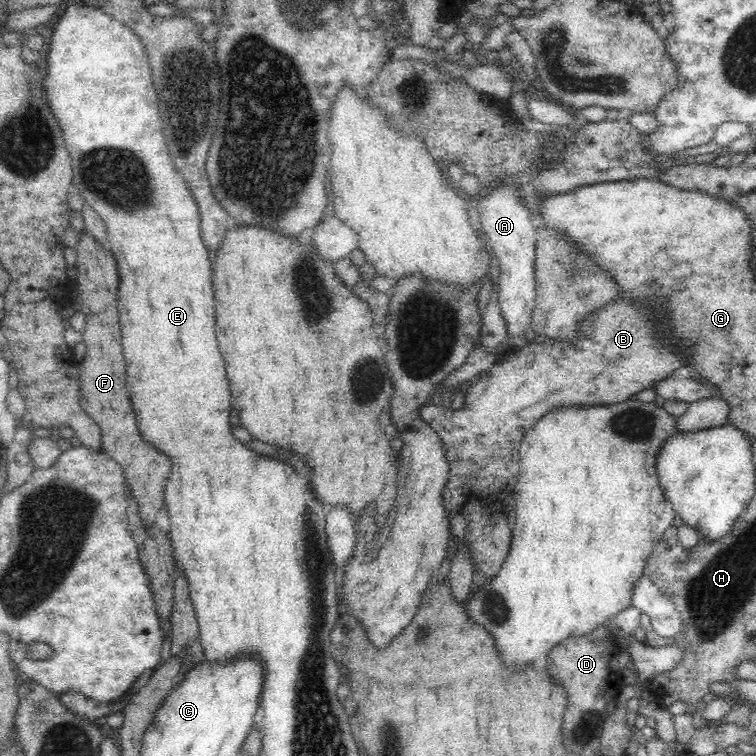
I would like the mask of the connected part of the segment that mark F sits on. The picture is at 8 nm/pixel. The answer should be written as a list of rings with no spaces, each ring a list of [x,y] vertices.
[[[83,231],[76,246],[78,291],[81,313],[86,317],[82,331],[86,346],[84,359],[78,366],[79,402],[102,433],[102,446],[108,457],[122,468],[126,486],[138,503],[138,514],[146,529],[156,524],[157,514],[165,507],[165,488],[171,473],[170,459],[152,449],[138,433],[136,417],[126,390],[125,358],[122,352],[117,291],[119,286],[117,262],[108,248],[103,248],[89,233]]]

